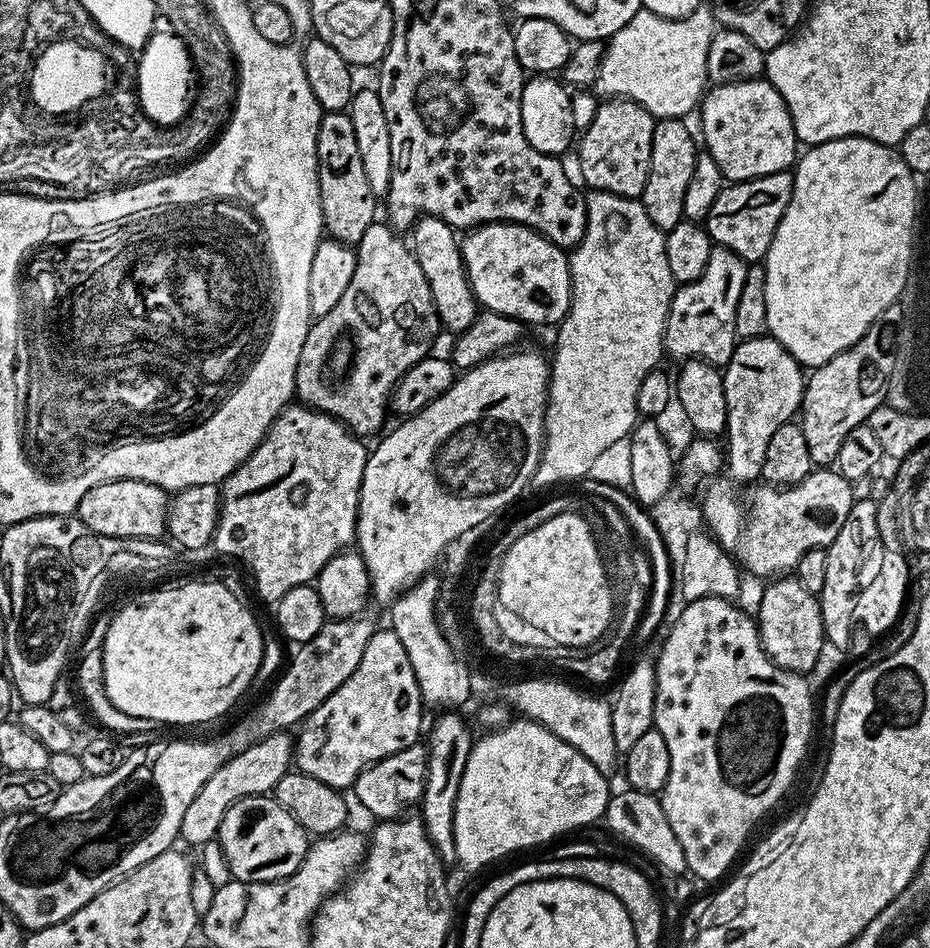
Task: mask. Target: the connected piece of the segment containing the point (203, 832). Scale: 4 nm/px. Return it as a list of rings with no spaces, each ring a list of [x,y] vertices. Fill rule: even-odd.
[[[280,731],[253,744],[244,752],[226,761],[206,780],[204,786],[200,788],[186,809],[179,837],[194,844],[196,848],[211,843],[219,833],[220,822],[228,807],[243,797],[269,795],[275,791],[279,779],[291,769],[293,760],[293,737],[287,731]]]

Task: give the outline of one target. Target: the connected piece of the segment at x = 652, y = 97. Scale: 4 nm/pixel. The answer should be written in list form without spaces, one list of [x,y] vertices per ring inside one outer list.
[[[701,6],[694,10],[694,14],[681,20],[650,18],[649,13],[643,10],[634,14],[634,18],[630,18],[630,22],[626,22],[626,26],[622,26],[622,30],[607,41],[596,75],[595,91],[604,98],[633,100],[650,115],[665,120],[687,117],[687,112],[695,113],[706,95],[706,85],[709,83],[706,54],[710,54],[710,38],[714,38],[717,27],[716,16],[708,6]]]

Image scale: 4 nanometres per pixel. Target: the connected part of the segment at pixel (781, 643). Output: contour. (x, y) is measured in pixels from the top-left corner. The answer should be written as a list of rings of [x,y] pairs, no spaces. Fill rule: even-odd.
[[[792,574],[773,579],[769,584],[772,585],[760,596],[760,645],[782,670],[808,674],[826,649],[819,599]]]

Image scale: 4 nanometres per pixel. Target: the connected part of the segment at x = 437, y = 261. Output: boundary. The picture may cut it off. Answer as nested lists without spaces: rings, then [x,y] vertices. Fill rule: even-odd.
[[[425,214],[410,229],[410,247],[412,253],[418,258],[418,266],[422,266],[422,274],[426,274],[426,282],[430,286],[436,313],[441,325],[447,331],[449,328],[452,334],[465,332],[470,322],[474,322],[478,311],[476,295],[472,293],[472,287],[464,269],[460,245],[457,229],[452,228],[438,216]]]

